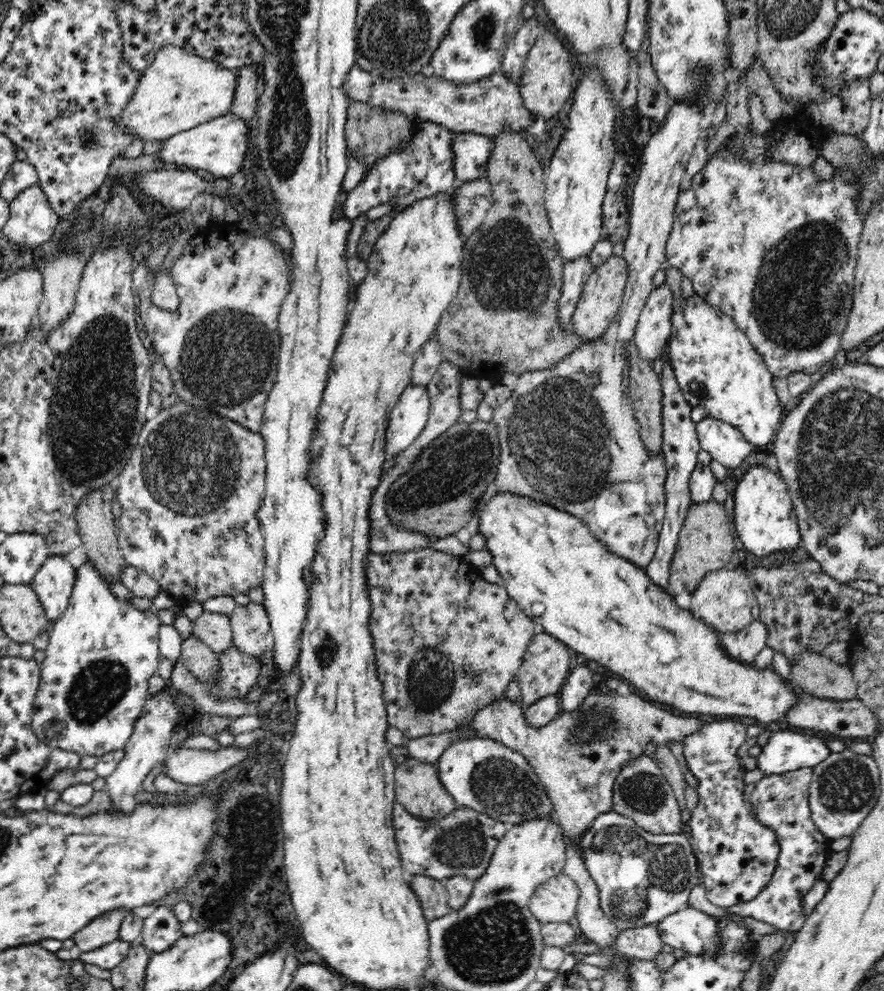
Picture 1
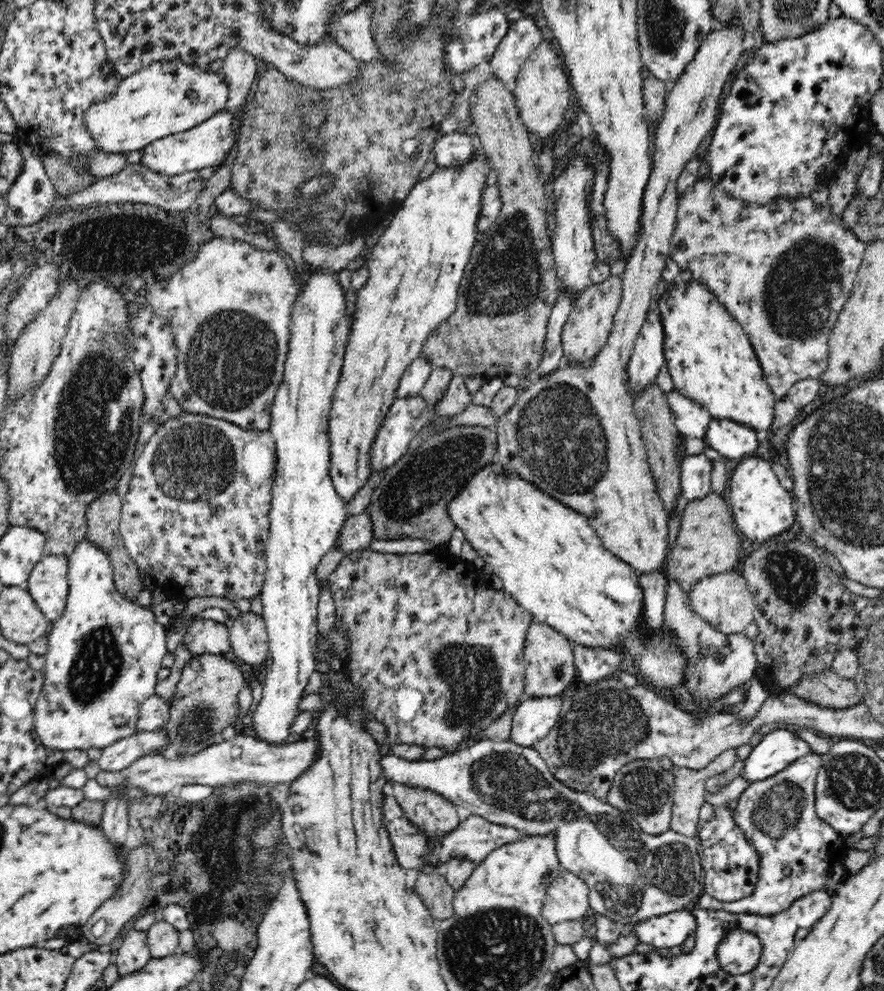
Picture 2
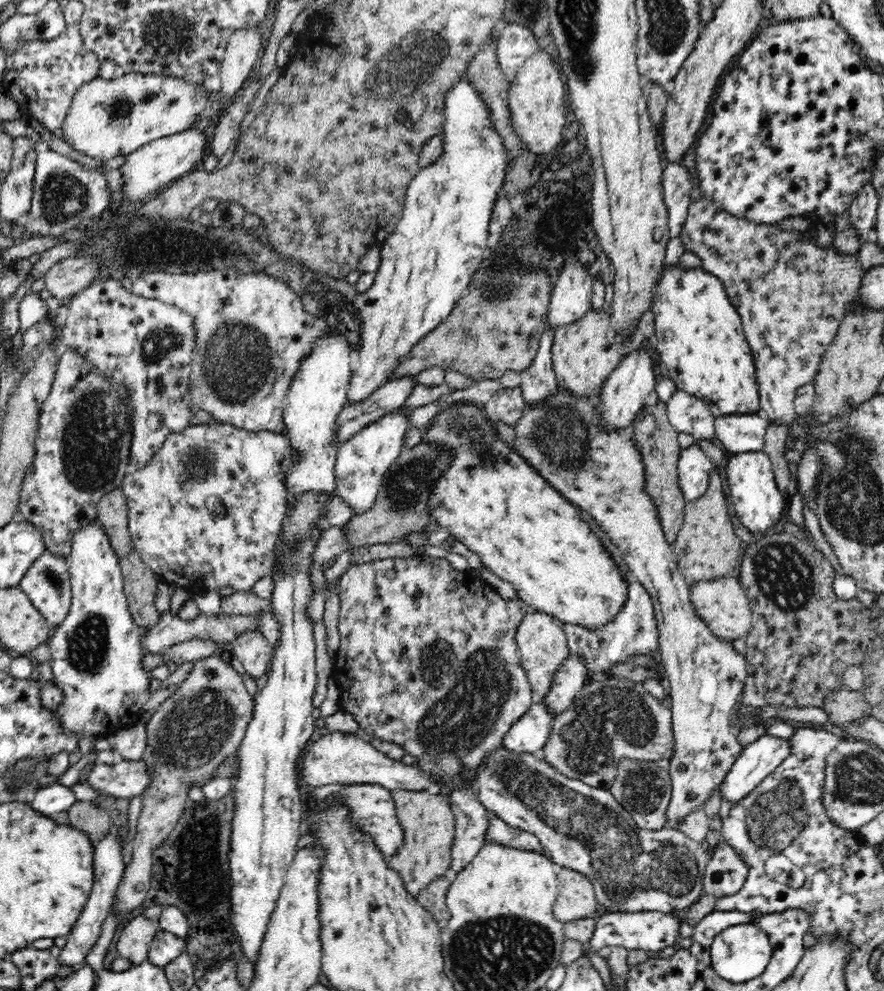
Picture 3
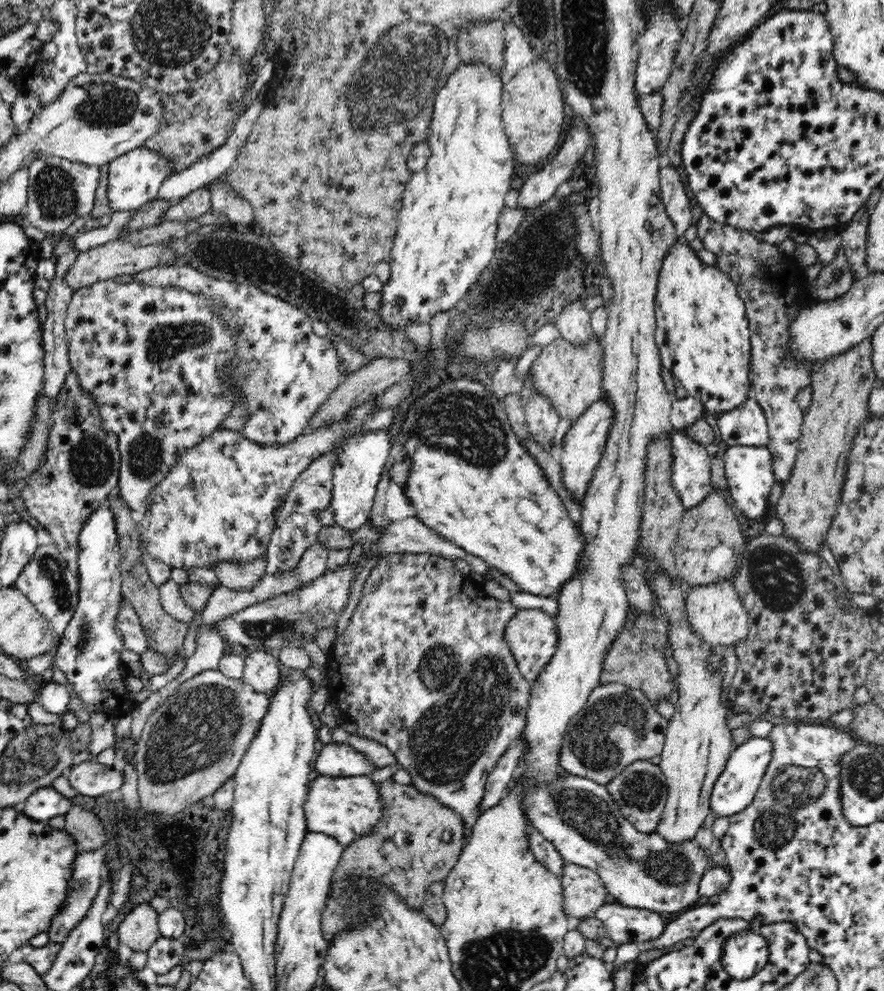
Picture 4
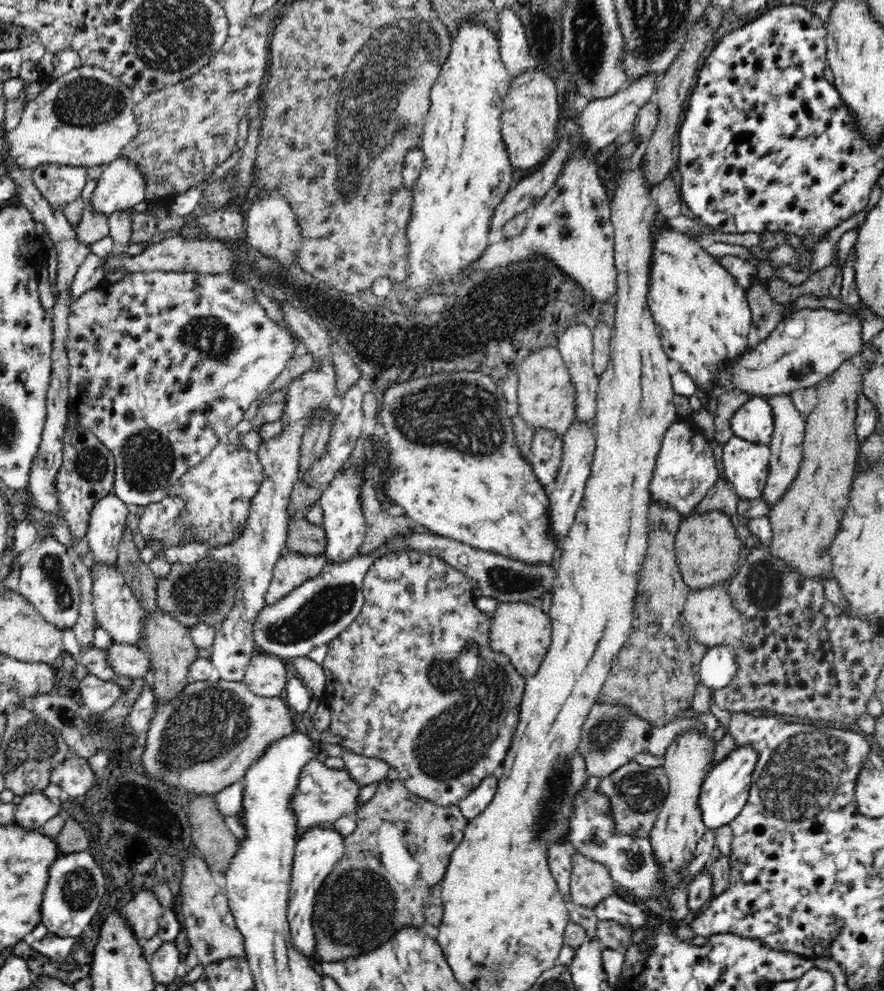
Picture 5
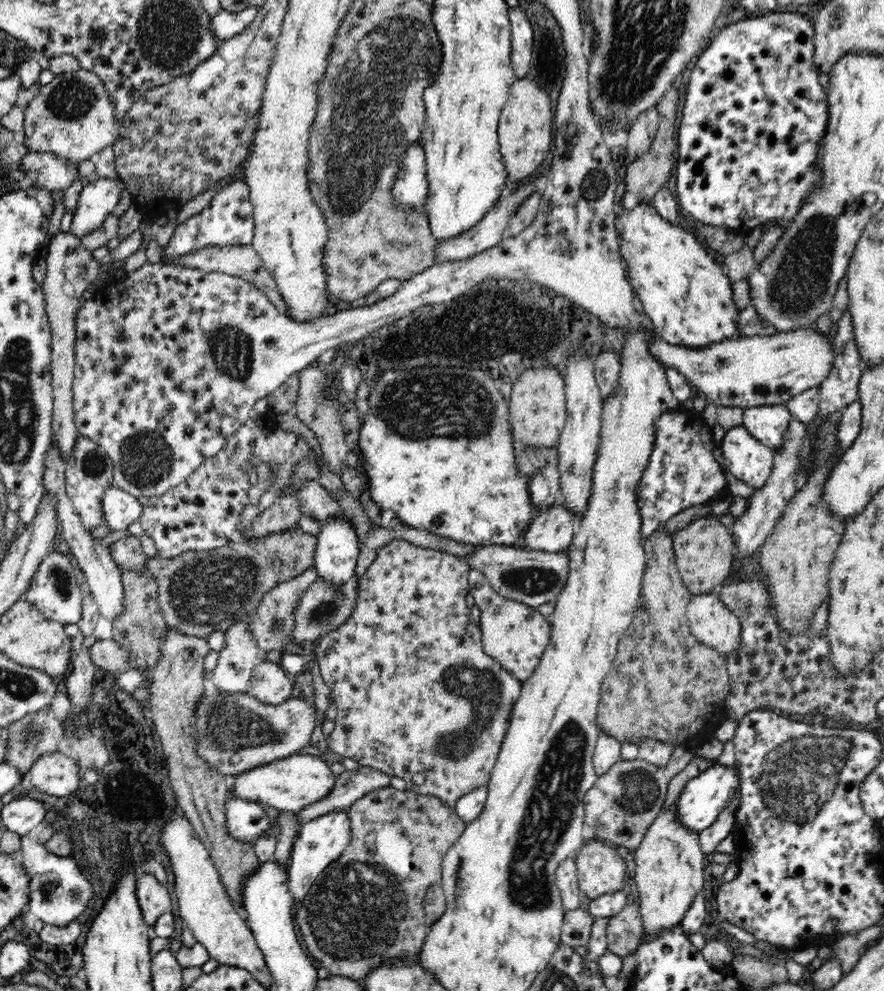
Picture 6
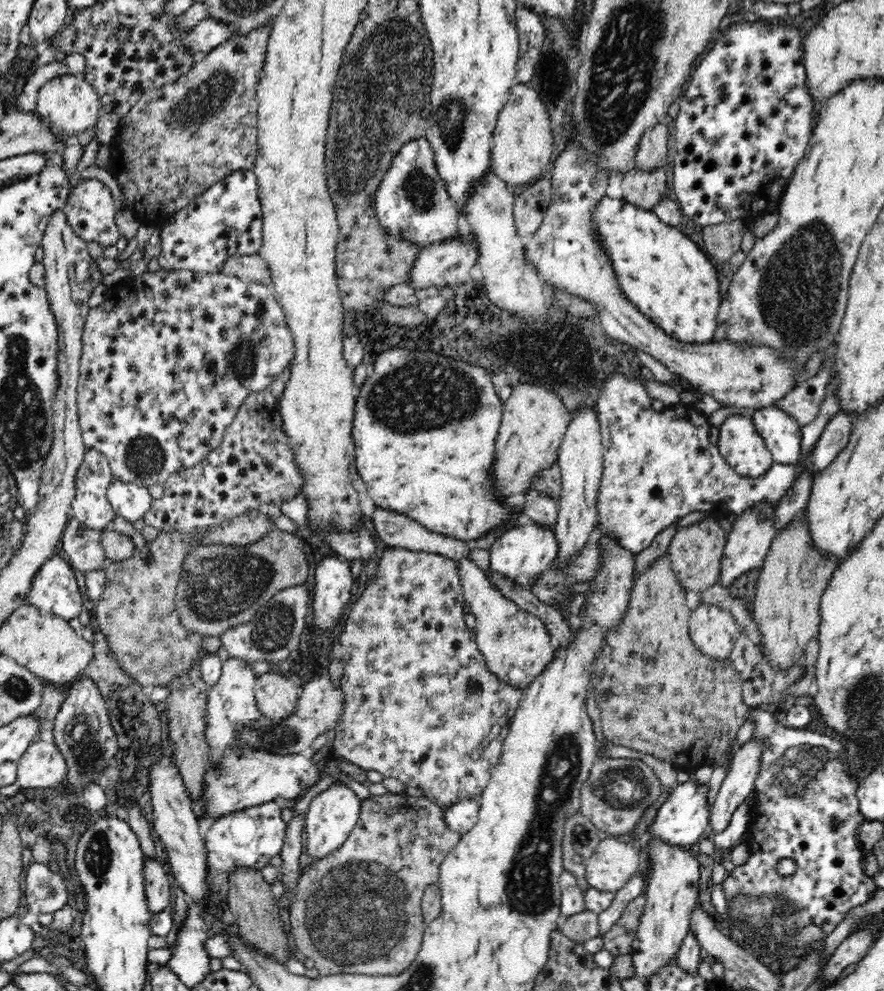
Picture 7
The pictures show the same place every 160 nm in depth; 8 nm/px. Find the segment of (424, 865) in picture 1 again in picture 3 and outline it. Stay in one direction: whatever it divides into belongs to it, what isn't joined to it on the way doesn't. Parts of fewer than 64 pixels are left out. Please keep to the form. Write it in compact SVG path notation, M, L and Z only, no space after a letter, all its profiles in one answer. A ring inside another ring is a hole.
M378 784L345 785L344 788L327 796L325 804L330 804L334 800L345 802L345 805L351 810L351 815L357 827L373 838L373 841L378 845L378 848L381 848L387 858L399 853L403 845L404 829L400 824L391 791ZM496 816L490 817L486 824L484 844L500 844L523 852L546 853L536 835L510 827Z

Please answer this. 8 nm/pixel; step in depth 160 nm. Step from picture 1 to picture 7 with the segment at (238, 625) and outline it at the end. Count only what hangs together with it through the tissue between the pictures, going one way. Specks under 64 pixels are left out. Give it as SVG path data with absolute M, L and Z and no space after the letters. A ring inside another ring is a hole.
M269 670L256 677L256 705L264 716L282 720L294 712L301 690L291 679Z

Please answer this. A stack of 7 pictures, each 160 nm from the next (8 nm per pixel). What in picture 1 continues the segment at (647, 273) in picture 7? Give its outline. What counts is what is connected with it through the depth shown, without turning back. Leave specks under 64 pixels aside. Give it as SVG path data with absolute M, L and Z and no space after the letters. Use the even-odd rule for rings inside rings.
M698 295L680 300L674 305L671 325L666 349L685 399L692 406L704 407L708 416L736 427L754 448L770 444L782 422L783 406L773 385L773 374L748 337L730 316L710 306Z

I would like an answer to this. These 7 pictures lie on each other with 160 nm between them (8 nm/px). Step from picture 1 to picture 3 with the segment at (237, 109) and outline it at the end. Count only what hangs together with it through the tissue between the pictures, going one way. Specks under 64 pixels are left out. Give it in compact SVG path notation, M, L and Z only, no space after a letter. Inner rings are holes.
M259 28L238 30L230 36L219 69L222 77L220 99L232 99L233 95L242 88L256 66L256 60L260 56L260 44L262 40Z

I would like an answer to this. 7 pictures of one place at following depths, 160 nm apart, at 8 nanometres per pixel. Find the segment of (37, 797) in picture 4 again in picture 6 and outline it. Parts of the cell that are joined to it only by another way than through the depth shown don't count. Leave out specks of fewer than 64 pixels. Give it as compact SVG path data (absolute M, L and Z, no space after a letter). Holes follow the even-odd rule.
M22 797L3 806L1 824L16 834L28 834L34 827L44 822L47 814L43 801Z

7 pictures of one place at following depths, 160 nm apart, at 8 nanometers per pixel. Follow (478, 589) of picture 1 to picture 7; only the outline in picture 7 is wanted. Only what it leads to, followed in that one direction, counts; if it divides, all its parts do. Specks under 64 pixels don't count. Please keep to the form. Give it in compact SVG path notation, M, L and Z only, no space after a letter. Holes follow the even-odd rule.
M388 547L382 550L378 559L376 572L368 580L361 596L348 605L348 610L342 620L343 624L337 634L328 643L327 660L333 660L343 665L340 689L344 695L342 712L335 726L335 738L332 740L332 751L346 759L346 762L357 764L361 769L376 770L383 777L395 777L405 786L414 786L424 792L424 796L433 800L438 806L448 808L465 798L478 798L483 788L486 788L494 767L502 755L502 744L514 712L518 708L523 689L508 684L489 671L485 656L479 651L474 629L466 625L462 604L465 603L459 566L454 559L432 552L416 552L406 548Z

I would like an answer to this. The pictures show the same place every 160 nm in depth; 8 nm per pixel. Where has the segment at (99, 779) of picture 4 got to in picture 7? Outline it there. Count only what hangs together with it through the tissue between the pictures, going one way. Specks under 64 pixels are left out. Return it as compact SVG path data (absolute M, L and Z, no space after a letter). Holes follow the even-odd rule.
M34 741L17 761L20 788L60 788L67 775L67 763L55 743Z

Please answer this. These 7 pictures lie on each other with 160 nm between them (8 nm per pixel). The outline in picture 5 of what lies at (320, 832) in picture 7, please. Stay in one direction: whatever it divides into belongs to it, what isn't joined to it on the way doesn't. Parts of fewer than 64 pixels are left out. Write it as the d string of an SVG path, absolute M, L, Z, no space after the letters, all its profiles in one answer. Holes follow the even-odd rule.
M316 827L302 831L296 843L291 876L290 898L288 902L287 921L290 927L290 943L294 949L314 964L317 940L314 932L313 914L317 894L335 864L344 856L344 837L334 829Z

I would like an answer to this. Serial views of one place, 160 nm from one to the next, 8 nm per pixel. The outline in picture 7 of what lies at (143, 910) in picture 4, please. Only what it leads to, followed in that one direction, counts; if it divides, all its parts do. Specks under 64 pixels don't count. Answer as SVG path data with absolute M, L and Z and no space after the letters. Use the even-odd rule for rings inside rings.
M145 859L144 882L147 907L150 914L171 909L170 880L162 866L152 859Z

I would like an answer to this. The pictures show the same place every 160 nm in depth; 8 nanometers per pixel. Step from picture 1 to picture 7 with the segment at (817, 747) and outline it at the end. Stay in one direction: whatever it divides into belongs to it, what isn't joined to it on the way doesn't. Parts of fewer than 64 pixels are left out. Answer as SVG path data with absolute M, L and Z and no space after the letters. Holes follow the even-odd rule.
M689 780L676 784L671 791L669 798L659 808L657 819L650 827L653 836L667 840L670 844L681 844L692 846L704 837L704 831L709 825L712 805L708 804L708 782L705 784Z

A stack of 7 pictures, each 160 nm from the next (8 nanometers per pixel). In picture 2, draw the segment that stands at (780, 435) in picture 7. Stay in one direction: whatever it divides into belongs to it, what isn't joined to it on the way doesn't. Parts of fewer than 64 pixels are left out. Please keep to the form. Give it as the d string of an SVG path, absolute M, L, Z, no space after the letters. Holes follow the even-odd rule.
M712 419L706 428L704 441L718 452L722 460L739 462L755 455L758 448L756 431L730 419Z

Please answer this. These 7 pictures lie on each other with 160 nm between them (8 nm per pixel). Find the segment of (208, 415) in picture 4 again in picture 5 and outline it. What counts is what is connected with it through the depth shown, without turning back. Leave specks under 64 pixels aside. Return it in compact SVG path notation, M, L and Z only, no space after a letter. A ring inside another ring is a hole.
M150 271L127 274L116 284L104 282L85 291L72 301L71 311L67 318L69 328L67 355L70 367L68 407L71 414L77 418L77 422L92 431L115 456L114 492L116 497L124 502L124 505L146 508L150 504L161 502L167 496L169 489L186 475L188 468L201 463L202 459L210 454L210 450L218 442L225 440L226 434L240 420L244 420L244 412L248 410L250 402L254 402L256 396L262 394L272 384L272 380L288 366L288 362L296 354L301 355L304 352L296 348L294 337L288 329L278 327L266 316L264 309L254 299L254 291L241 281L233 280L227 274Z

